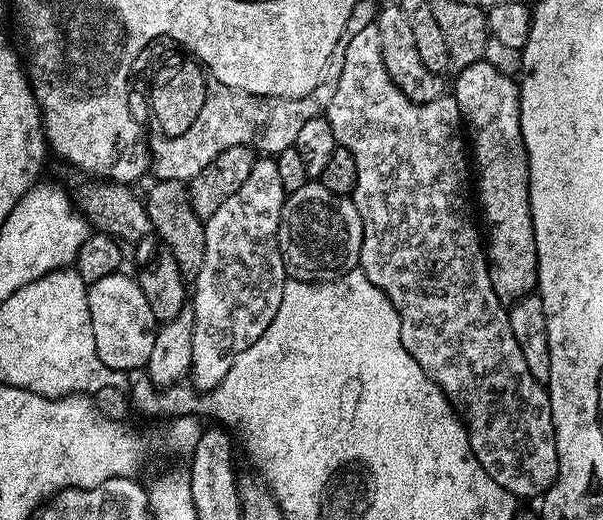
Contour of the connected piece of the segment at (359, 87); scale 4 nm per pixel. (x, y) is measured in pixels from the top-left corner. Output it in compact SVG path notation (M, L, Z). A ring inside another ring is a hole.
M376 25L368 26L362 30L354 29L344 43L343 53L340 55L340 58L341 75L335 78L327 117L331 124L331 132L335 132L337 137L338 146L347 148L347 152L351 152L351 156L355 156L357 183L351 197L355 205L357 205L359 216L363 220L363 244L361 245L359 268L367 276L367 280L371 280L371 284L375 284L375 288L379 288L387 296L387 300L391 300L391 304L396 304L398 309L405 313L405 346L409 346L411 350L417 348L415 352L421 352L421 342L425 346L425 342L429 344L433 340L433 334L425 334L425 332L437 332L437 324L435 324L437 320L441 320L441 330L443 332L447 330L449 318L451 320L459 318L459 322L463 322L463 346L469 352L469 362L475 366L475 370L467 368L467 372L469 372L469 376L475 374L477 378L471 376L471 388L473 388L471 394L475 396L475 404L471 404L473 410L469 410L469 416L459 417L462 422L470 426L473 446L476 447L477 454L481 457L481 462L485 462L487 476L491 476L491 480L495 480L495 484L499 484L507 493L512 494L514 499L540 499L545 491L557 480L557 429L553 427L553 413L549 403L549 391L542 383L535 380L535 376L531 376L531 368L527 368L527 360L523 360L523 352L515 340L515 332L511 332L508 309L497 299L495 288L491 284L487 250L483 245L483 234L479 229L478 223L477 226L473 223L473 214L475 218L474 207L473 210L469 207L469 198L471 202L471 170L469 174L468 168L465 167L465 158L467 162L467 138L463 133L459 104L452 96L442 96L430 102L412 102L407 96L403 96L403 92L399 92L399 88L391 80L391 76L387 76L387 68L383 64L383 52L379 48L379 32Z

